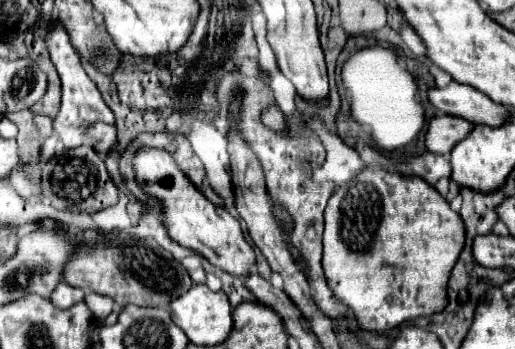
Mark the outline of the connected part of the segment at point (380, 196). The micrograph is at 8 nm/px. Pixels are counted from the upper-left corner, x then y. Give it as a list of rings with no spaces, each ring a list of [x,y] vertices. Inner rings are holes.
[[[368,166],[348,186],[344,186],[332,194],[332,198],[324,210],[324,220],[326,220],[326,228],[324,228],[322,266],[324,266],[326,282],[328,282],[328,288],[332,290],[332,294],[336,296],[336,300],[340,300],[356,316],[360,330],[388,332],[392,328],[398,328],[406,320],[412,320],[418,316],[432,316],[432,314],[442,312],[448,306],[448,278],[450,278],[450,272],[456,266],[458,256],[464,248],[464,224],[462,224],[460,216],[456,212],[452,212],[448,202],[422,178],[416,176],[410,180],[402,180],[402,176],[398,172],[388,172],[386,168],[380,168],[380,166]]]

